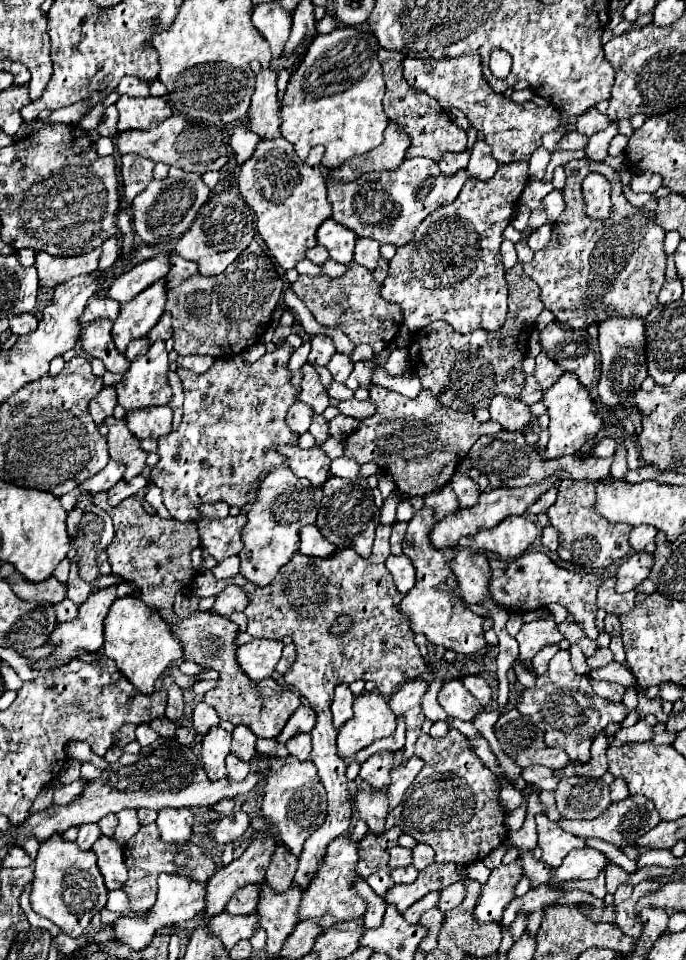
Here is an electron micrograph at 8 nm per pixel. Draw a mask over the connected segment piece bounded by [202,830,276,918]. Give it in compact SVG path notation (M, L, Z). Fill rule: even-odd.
M262 830L254 842L248 846L248 850L234 862L230 862L228 866L220 868L216 872L216 876L212 876L210 880L206 880L206 908L204 908L204 914L202 918L212 918L220 912L224 912L228 900L234 896L234 892L246 884L258 884L264 880L264 874L266 874L266 864L270 862L270 856L276 848L276 838L268 832L268 830Z

